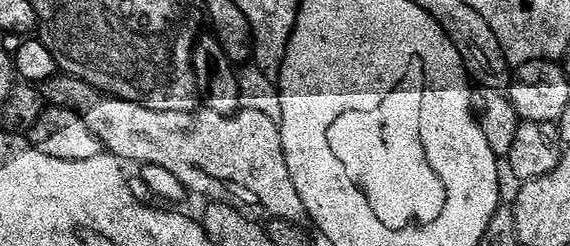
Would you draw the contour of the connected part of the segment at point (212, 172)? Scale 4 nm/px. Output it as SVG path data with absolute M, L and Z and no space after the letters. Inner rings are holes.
M56 74L42 83L39 91L46 105L77 112L79 118L87 122L87 130L99 138L102 149L122 162L130 160L136 166L163 166L163 170L175 174L175 178L179 178L179 182L183 182L190 193L198 192L206 196L206 201L231 206L249 220L286 220L292 224L301 224L306 219L299 190L295 190L295 182L291 182L291 170L287 170L279 124L264 114L238 110L234 116L224 116L204 106L192 112L156 112L135 102L120 100L118 96L106 96L87 82L64 74Z

